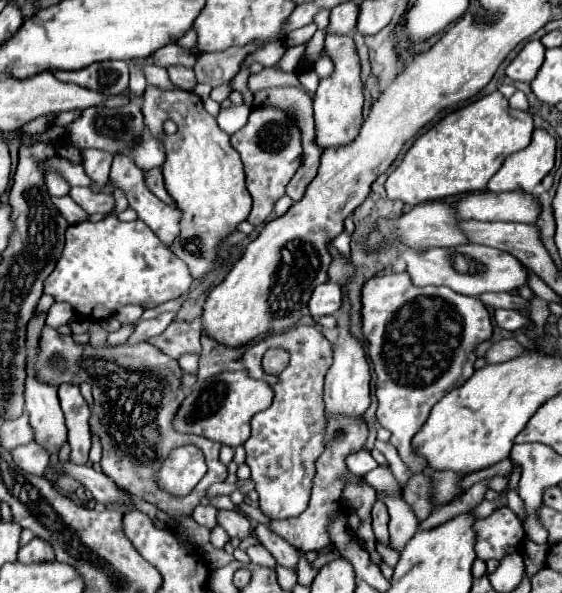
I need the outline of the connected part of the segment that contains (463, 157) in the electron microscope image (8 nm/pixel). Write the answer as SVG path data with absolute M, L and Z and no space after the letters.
M494 91L448 113L420 135L400 161L398 169L386 179L386 193L390 199L420 205L432 199L482 191L506 157L530 145L532 131L530 113L512 109L508 99L500 91Z

